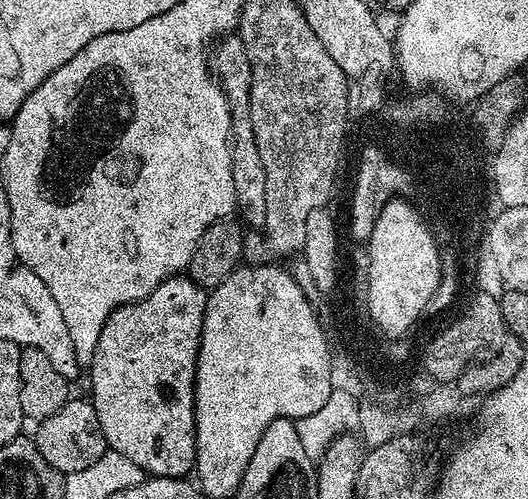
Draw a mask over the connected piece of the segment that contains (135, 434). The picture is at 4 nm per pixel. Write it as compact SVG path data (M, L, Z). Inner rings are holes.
M174 276L168 278L163 284L159 284L159 288L155 288L155 292L151 292L143 300L138 302L132 302L126 306L120 306L115 312L111 312L111 316L103 324L103 328L99 332L99 344L95 344L95 352L93 357L87 366L87 374L89 370L89 386L93 389L93 395L91 395L91 401L95 412L99 416L99 424L103 428L103 436L105 437L106 447L115 452L119 452L123 456L127 456L127 460L131 460L134 464L139 464L139 468L145 470L146 475L155 478L185 478L186 476L194 473L197 464L197 449L195 448L195 412L193 411L193 389L195 388L195 368L197 367L197 353L199 352L199 340L201 339L201 333L203 332L203 316L205 315L205 299L207 297L207 291L205 287L200 286L197 282L194 282L192 278L188 276Z

